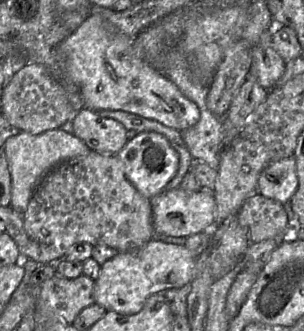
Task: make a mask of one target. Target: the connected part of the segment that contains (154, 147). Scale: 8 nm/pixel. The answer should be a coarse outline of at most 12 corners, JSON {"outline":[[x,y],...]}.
{"outline":[[156,132],[137,133],[117,157],[148,199],[166,189],[178,154]]}

